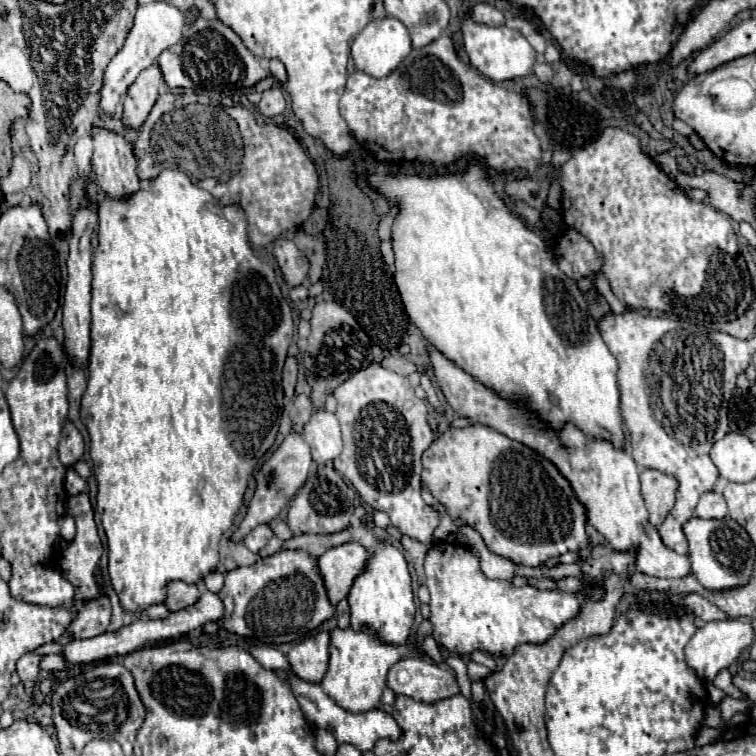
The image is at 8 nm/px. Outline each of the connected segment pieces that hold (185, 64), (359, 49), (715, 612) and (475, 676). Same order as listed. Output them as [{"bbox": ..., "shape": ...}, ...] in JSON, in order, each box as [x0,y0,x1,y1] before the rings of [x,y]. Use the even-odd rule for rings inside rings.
[{"bbox":[157,18,271,94],"shape":[[[197,18],[193,24],[201,24],[203,28],[193,32],[193,36],[183,36],[179,44],[163,50],[157,60],[157,64],[163,70],[163,78],[167,86],[171,88],[175,86],[197,88],[199,86],[199,90],[205,90],[205,92],[215,90],[215,92],[227,94],[227,90],[235,92],[235,90],[243,90],[243,86],[253,88],[257,82],[265,80],[271,74],[261,64],[261,60],[245,48],[241,38],[221,20]]]},{"bbox":[351,18,411,78],"shape":[[[373,18],[353,40],[353,46],[351,46],[351,56],[353,56],[353,62],[355,66],[369,74],[369,76],[375,76],[375,78],[383,78],[387,74],[391,74],[399,62],[411,52],[411,36],[405,28],[403,22],[399,22],[397,18]]]},{"bbox":[681,592,729,622],"shape":[[[693,592],[683,594],[683,596],[681,596],[681,602],[683,602],[685,606],[689,606],[689,608],[691,608],[691,612],[693,612],[697,618],[701,618],[703,622],[729,618],[725,612],[721,612],[721,610],[719,610],[715,604],[711,604],[709,600],[701,598],[699,594],[693,594]]]},{"bbox":[469,662,491,682],"shape":[[[469,662],[469,680],[471,680],[471,682],[481,680],[481,678],[485,678],[485,676],[489,676],[489,674],[491,674],[489,668],[485,668],[485,666],[481,666],[481,664],[475,664],[475,662]]]}]

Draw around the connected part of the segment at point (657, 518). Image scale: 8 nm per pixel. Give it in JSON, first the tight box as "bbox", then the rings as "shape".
{"bbox":[641,470,675,528],"shape":[[[643,470],[641,472],[641,488],[643,500],[649,510],[649,522],[659,528],[675,504],[675,478],[659,472],[659,470]]]}

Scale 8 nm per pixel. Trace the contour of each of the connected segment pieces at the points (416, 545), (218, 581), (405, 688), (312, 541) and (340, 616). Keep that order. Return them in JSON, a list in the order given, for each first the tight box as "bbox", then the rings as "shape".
[{"bbox":[401,536,429,584],"shape":[[[403,536],[401,538],[401,544],[403,548],[411,554],[411,560],[413,560],[413,566],[417,570],[417,578],[419,578],[419,584],[425,584],[425,574],[423,574],[423,560],[425,560],[425,554],[429,550],[427,544],[421,544],[417,540],[411,540],[409,536]]]},{"bbox":[203,571,223,593],"shape":[[[213,571],[203,578],[203,582],[209,591],[219,593],[223,587],[223,574],[219,571]]]},{"bbox":[387,656,459,704],"shape":[[[423,656],[403,658],[393,664],[387,676],[387,686],[395,696],[405,694],[425,704],[435,704],[459,692],[455,674]]]},{"bbox":[283,530,351,558],"shape":[[[347,530],[337,532],[337,534],[325,534],[325,536],[319,536],[319,534],[301,534],[301,536],[295,536],[291,540],[285,540],[283,542],[283,550],[305,550],[307,554],[319,558],[329,548],[345,544],[349,540],[351,540],[351,536],[349,536]]]},{"bbox":[337,598,349,628],"shape":[[[343,598],[339,604],[337,604],[337,622],[339,622],[339,628],[349,628],[349,602]]]}]

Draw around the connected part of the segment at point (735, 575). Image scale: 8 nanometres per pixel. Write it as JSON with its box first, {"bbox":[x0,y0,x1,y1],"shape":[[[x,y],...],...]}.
{"bbox":[683,518,755,592],"shape":[[[691,518],[683,526],[685,536],[689,540],[689,556],[691,556],[691,568],[693,576],[711,592],[725,592],[735,590],[745,584],[749,584],[755,564],[755,546],[749,538],[749,534],[733,520],[701,520]]]}

